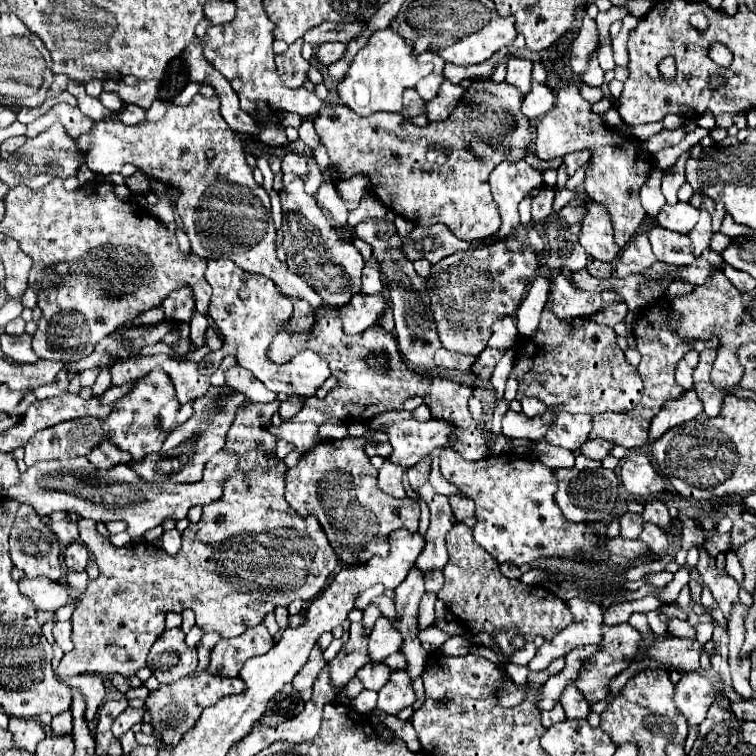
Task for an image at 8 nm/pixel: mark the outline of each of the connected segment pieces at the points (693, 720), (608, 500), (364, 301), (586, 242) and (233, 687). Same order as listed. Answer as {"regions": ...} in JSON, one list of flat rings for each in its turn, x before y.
{"regions":[[[685,673,675,685,673,701,677,711,687,719,689,727,693,727,705,719,707,709,715,701,715,687,701,673]],[[553,469,557,477,557,493,555,501,563,509,569,521,609,521,615,517,615,507,619,501,619,479,611,469,595,469,595,471,577,471,571,469]],[[355,293,351,303,343,309,343,331,347,335,357,335,373,325,377,325,379,317,389,309,389,301,381,295,363,295]],[[595,201,585,203,585,209,587,213,581,221,579,243,591,257,599,261,613,261,619,255,619,247,613,241,613,229,607,211]],[[193,673,187,675,171,685,161,685,159,689,151,691,145,699,145,707,151,713,151,727,155,737,165,745,177,745,183,739,183,733,187,733,195,721,201,717,203,709,209,705,215,705,215,701,221,701,227,695,241,693,243,685,239,685,239,679,227,679,227,677,207,677,207,673]]]}

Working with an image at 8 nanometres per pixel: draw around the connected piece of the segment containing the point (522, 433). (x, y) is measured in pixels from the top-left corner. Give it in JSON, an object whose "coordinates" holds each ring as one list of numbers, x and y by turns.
{"coordinates":[[507,411,503,417,503,433,509,437,517,439,533,439,533,429,527,425,527,415,525,413,515,413]]}

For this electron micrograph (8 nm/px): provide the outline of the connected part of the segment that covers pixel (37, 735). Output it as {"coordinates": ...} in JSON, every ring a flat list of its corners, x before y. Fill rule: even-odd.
{"coordinates":[[9,719,9,731,13,733,13,741,17,747,27,749,29,753,35,751,37,743,45,739,45,731,37,719]]}

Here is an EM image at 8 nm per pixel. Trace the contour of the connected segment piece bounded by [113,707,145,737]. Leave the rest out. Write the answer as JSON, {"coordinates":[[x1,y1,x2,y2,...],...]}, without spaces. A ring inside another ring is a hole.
{"coordinates":[[127,707,115,721,113,721,113,735,121,737,123,733,127,733,133,725,143,721,143,713,145,709,135,709,135,707]]}

